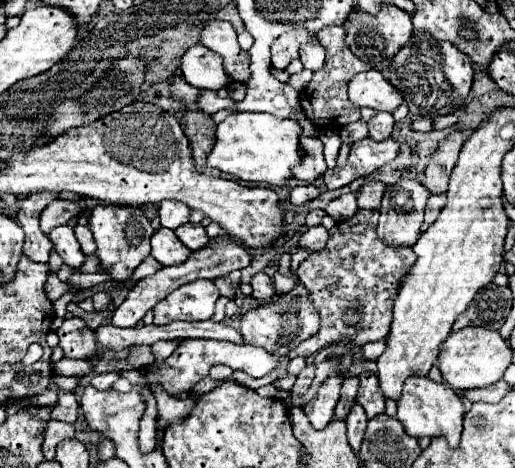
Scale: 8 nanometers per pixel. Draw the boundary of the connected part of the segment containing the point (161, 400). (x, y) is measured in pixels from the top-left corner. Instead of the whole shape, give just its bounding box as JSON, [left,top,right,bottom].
[154,384,196,428]

